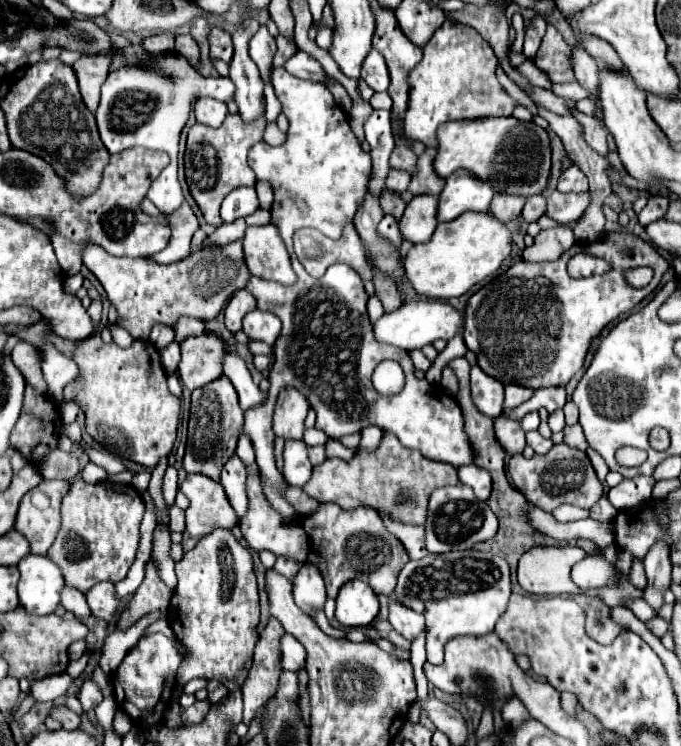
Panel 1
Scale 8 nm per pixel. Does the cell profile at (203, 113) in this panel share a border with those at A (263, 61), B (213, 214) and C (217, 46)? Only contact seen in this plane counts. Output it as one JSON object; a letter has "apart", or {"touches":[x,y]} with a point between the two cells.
{"A":"apart","B":{"touches":[213,126]},"C":"apart"}

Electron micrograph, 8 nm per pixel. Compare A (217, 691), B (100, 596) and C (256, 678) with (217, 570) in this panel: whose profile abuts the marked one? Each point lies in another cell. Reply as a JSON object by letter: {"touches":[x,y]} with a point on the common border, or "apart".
{"A":{"touches":[220,682]},"B":"apart","C":{"touches":[252,661]}}

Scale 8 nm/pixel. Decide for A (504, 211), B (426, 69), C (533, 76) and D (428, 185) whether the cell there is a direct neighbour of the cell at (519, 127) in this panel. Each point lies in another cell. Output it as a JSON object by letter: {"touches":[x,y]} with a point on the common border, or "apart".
{"A":{"touches":[510,194]},"B":{"touches":[466,119]},"C":"apart","D":{"touches":[433,166]}}

